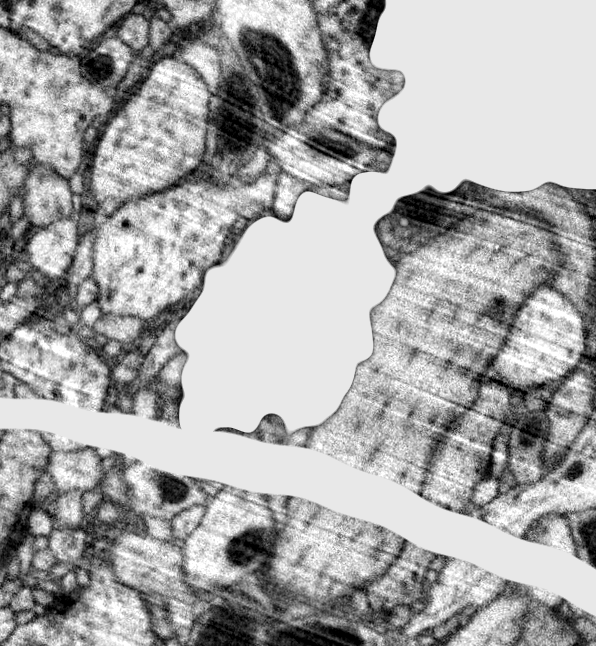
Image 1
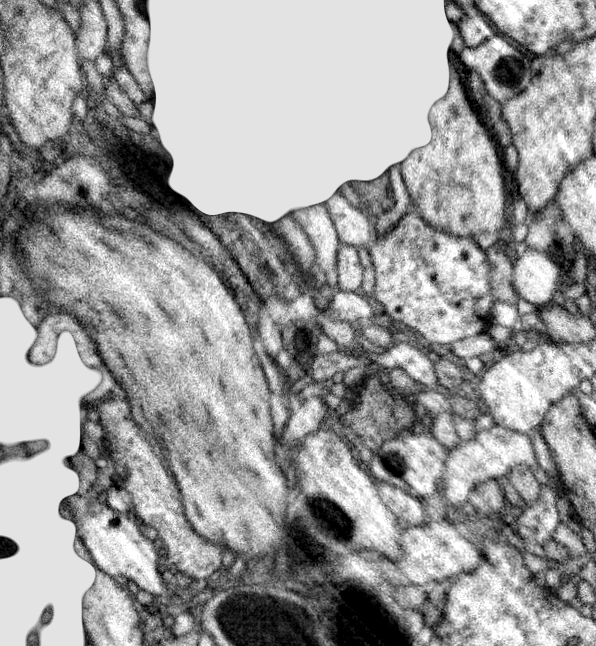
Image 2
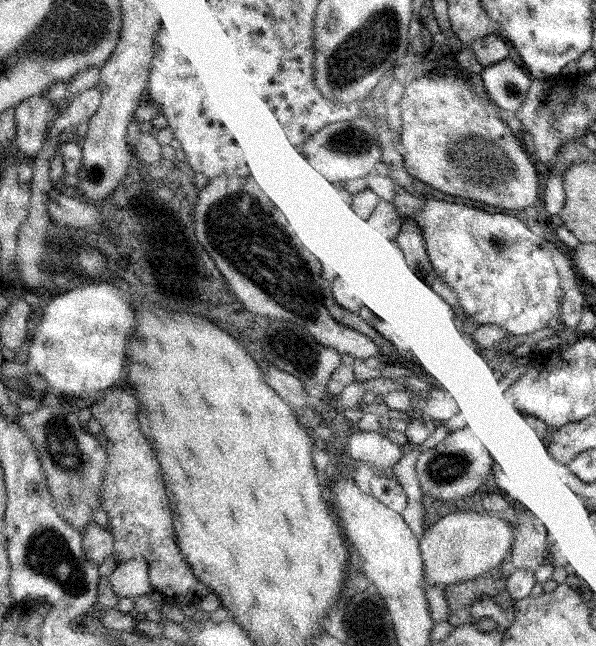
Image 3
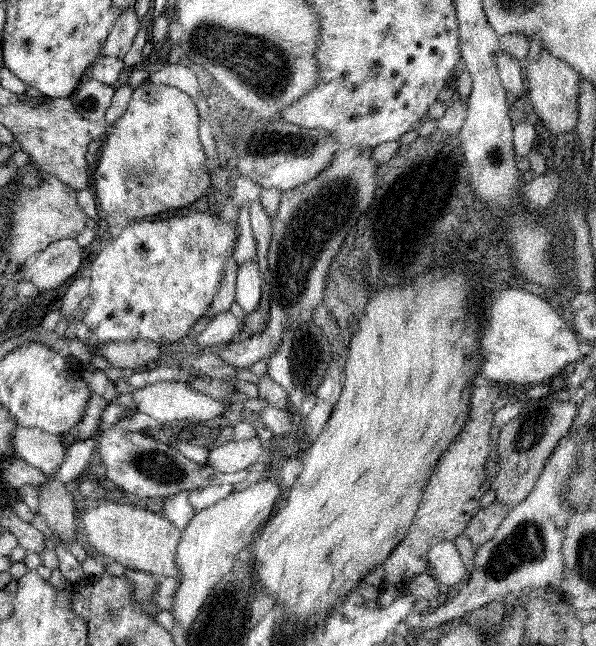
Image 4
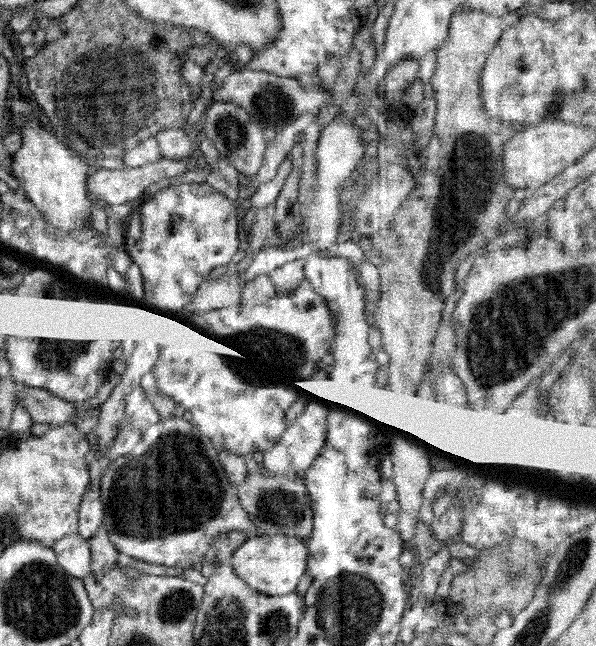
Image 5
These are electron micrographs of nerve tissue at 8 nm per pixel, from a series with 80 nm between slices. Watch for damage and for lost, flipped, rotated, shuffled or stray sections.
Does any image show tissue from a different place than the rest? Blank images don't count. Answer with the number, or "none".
5

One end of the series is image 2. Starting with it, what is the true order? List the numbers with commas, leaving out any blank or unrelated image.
2, 1, 4, 3

